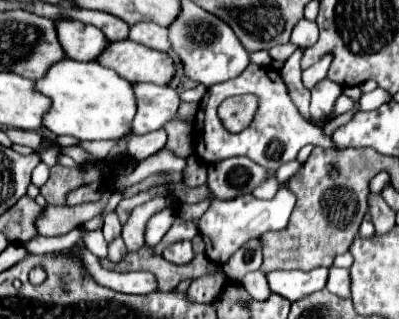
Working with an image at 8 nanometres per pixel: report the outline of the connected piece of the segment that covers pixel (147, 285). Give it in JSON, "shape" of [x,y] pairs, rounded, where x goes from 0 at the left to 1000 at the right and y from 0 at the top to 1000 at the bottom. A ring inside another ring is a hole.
{"shape":[[[221,781],[216,793],[206,793],[206,806],[216,806],[216,843],[236,856],[236,875],[251,893],[266,893],[271,906],[286,906],[296,918],[366,925],[366,918],[386,918],[396,900],[391,868],[376,850],[331,850],[331,856],[271,850],[251,831],[246,806],[231,799]]]}

